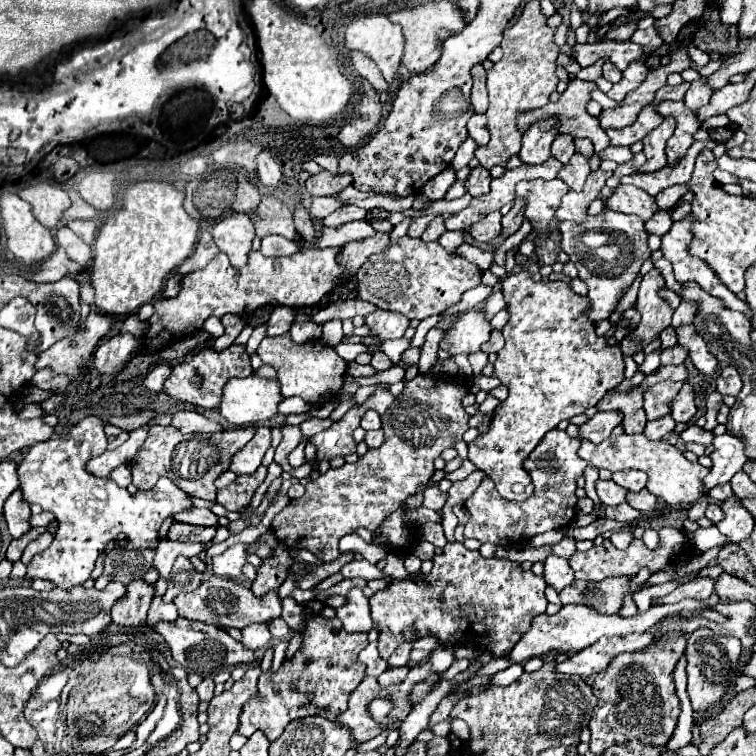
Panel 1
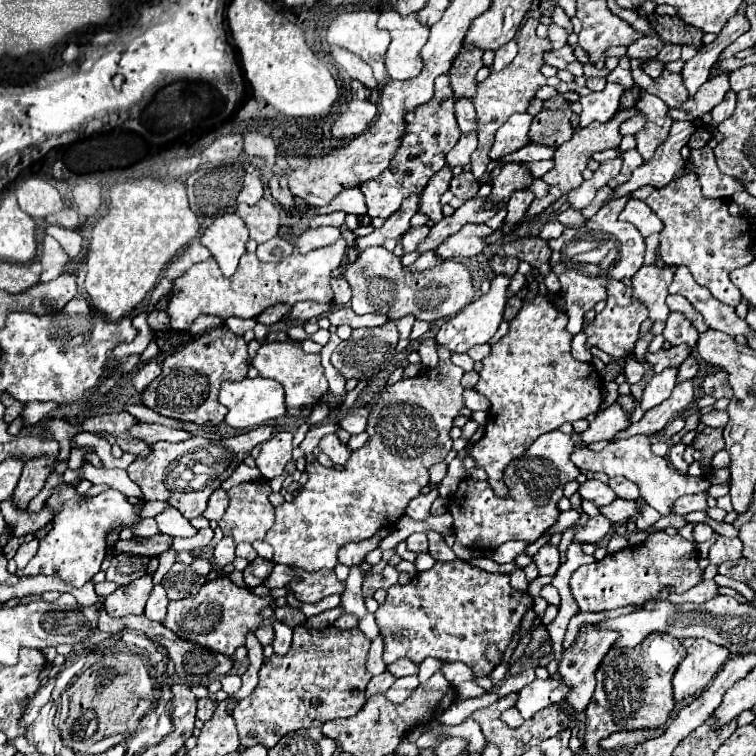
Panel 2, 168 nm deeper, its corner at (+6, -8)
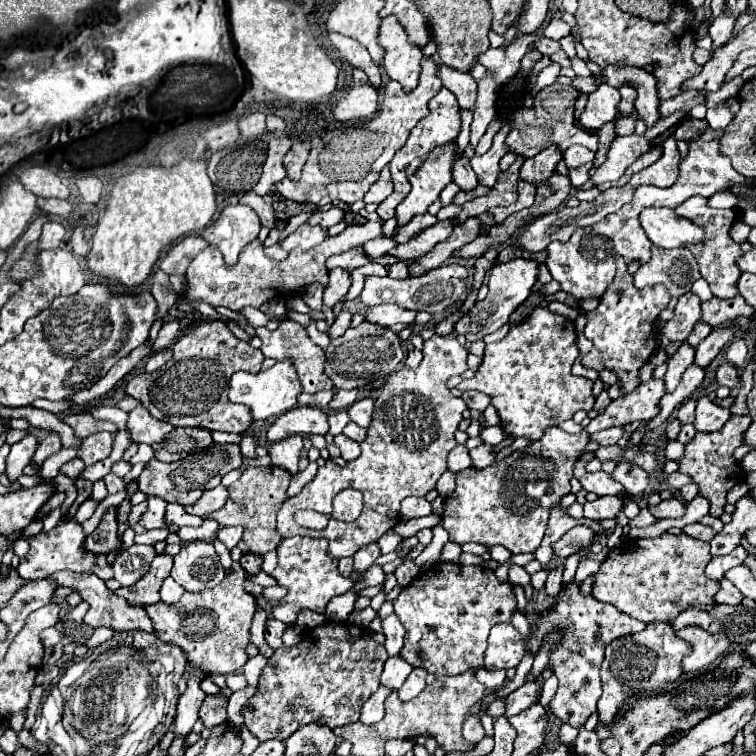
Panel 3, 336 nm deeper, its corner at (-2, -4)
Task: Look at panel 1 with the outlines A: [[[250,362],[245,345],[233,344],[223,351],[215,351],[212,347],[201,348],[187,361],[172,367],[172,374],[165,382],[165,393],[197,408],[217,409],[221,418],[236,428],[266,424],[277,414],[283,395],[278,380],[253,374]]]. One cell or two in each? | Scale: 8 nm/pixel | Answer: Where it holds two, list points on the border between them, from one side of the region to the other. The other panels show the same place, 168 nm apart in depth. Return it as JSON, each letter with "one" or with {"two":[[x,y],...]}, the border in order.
{"A":{"two":[[253,374],[232,378],[223,387],[217,408]]}}

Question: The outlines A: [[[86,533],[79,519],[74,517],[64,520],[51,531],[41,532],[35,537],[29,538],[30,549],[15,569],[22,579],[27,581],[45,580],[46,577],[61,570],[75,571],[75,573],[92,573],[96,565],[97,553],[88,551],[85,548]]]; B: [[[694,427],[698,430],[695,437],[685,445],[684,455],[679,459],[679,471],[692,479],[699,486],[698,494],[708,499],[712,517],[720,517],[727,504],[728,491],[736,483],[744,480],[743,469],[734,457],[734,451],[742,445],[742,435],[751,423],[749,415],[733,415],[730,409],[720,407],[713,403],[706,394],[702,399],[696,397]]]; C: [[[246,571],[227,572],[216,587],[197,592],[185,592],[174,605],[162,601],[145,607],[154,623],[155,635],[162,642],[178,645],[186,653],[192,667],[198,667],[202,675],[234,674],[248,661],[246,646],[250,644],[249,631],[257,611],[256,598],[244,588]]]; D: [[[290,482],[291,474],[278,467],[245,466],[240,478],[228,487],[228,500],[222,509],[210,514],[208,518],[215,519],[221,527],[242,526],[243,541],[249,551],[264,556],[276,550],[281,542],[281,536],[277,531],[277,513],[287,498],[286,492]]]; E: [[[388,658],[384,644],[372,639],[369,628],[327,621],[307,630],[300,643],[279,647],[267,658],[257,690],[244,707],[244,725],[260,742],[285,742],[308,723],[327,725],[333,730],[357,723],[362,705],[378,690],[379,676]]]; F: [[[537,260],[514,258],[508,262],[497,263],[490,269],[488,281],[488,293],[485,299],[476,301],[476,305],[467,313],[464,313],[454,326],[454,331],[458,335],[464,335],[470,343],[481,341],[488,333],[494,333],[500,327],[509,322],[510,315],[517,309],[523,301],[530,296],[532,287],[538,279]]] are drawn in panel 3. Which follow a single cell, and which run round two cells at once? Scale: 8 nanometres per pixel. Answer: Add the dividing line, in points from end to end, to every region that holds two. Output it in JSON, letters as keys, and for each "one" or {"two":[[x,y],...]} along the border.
{"A":"one","B":{"two":[[732,414],[719,428],[698,432]]},"C":"one","D":"one","E":"one","F":"one"}

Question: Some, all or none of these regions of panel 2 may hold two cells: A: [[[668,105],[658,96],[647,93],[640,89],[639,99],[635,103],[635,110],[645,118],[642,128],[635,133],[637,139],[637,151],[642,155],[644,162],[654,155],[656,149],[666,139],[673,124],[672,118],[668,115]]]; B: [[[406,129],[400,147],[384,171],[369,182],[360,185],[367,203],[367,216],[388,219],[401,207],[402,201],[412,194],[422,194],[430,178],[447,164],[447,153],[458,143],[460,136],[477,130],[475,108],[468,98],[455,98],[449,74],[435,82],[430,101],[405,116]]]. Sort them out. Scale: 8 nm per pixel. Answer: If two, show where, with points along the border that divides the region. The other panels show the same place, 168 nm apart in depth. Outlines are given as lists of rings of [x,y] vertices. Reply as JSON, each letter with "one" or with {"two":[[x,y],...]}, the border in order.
{"A":"one","B":{"two":[[455,98],[454,117],[463,133]]}}

